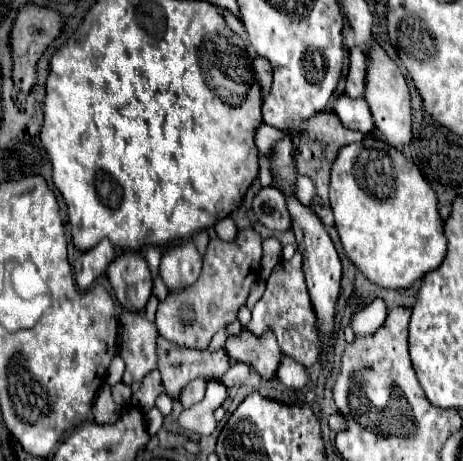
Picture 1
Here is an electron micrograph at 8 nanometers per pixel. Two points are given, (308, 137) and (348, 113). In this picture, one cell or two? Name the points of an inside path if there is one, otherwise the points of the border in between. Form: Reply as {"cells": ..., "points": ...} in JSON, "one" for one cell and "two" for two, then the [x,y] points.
{"cells":"two","points":[[330,109],[338,116],[338,119],[341,121],[341,124],[345,128],[348,128],[349,130],[363,132],[363,134],[366,135]]}

